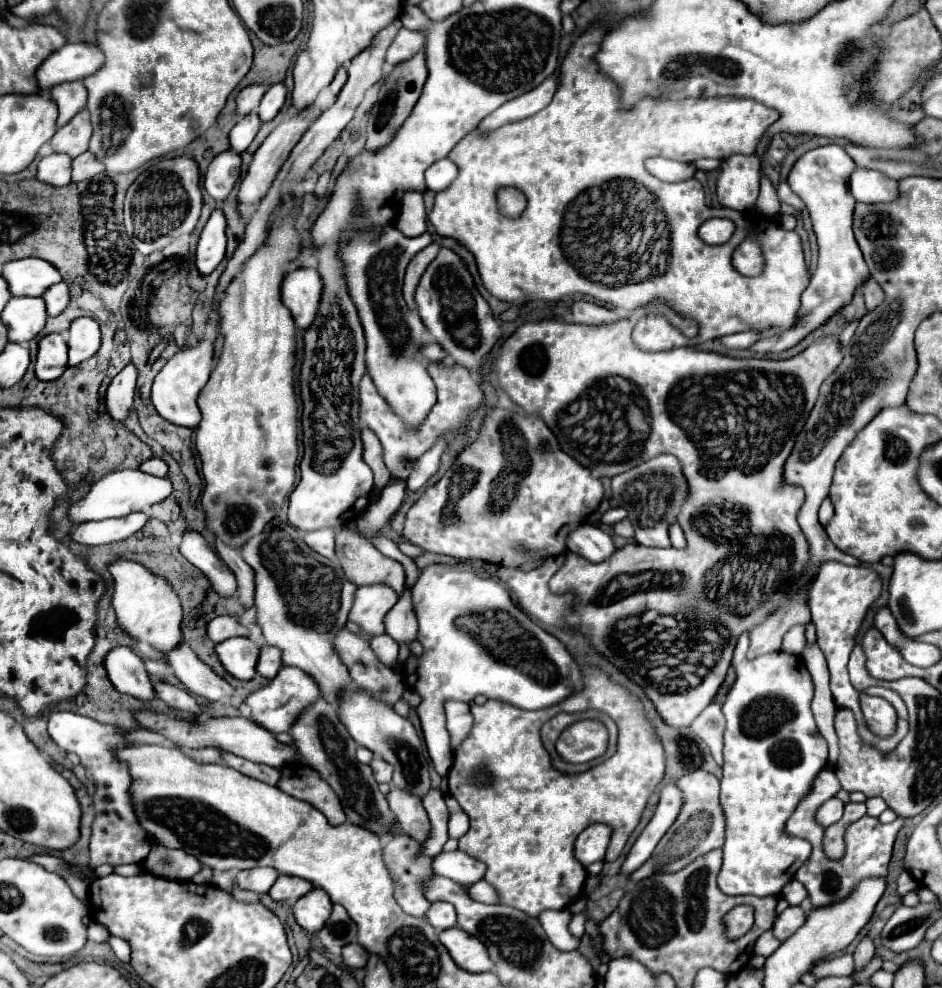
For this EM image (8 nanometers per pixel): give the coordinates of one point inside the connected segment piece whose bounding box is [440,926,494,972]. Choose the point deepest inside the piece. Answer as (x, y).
(470, 953)

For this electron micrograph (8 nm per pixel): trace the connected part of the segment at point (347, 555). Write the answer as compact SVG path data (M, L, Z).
M354 532L336 534L336 556L350 582L364 586L370 582L386 582L398 594L404 588L404 568L400 562L384 556L370 540Z

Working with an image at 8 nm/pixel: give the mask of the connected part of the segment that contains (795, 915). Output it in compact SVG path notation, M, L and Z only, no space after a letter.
M788 906L774 922L774 936L784 942L786 938L790 938L806 920L806 914L802 912L800 906Z

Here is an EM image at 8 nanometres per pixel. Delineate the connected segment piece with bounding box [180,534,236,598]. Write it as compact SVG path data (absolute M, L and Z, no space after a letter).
M186 534L186 538L182 538L180 552L190 564L204 572L212 590L220 598L234 596L236 592L234 574L230 574L230 568L218 558L218 554L206 544L206 540L200 534Z

